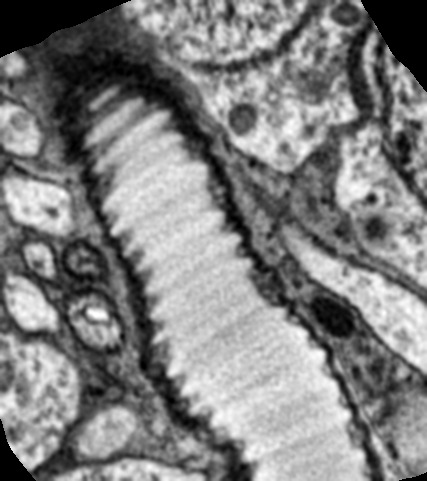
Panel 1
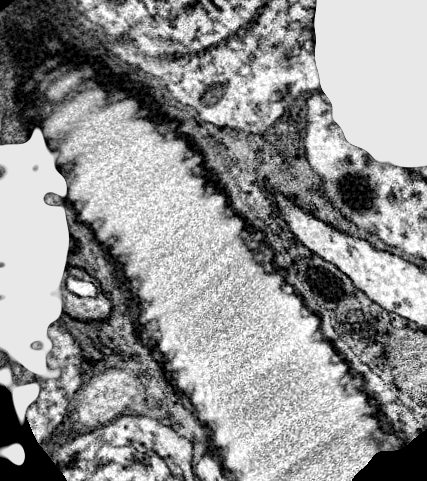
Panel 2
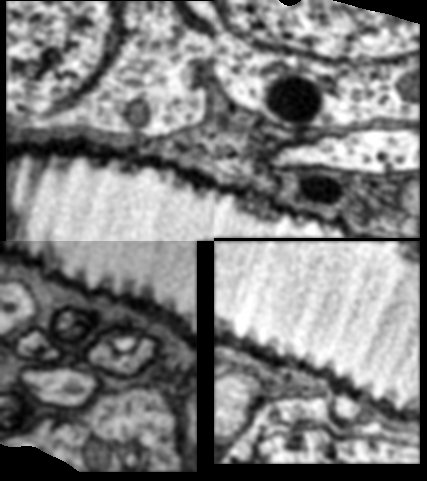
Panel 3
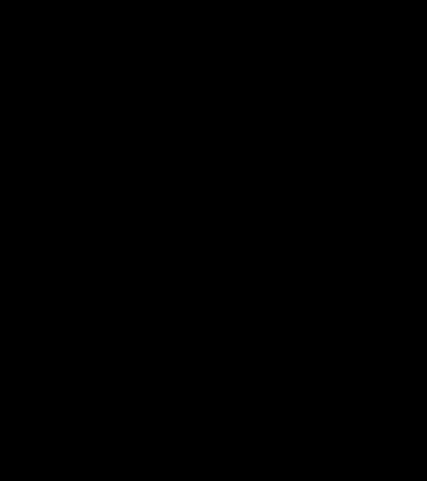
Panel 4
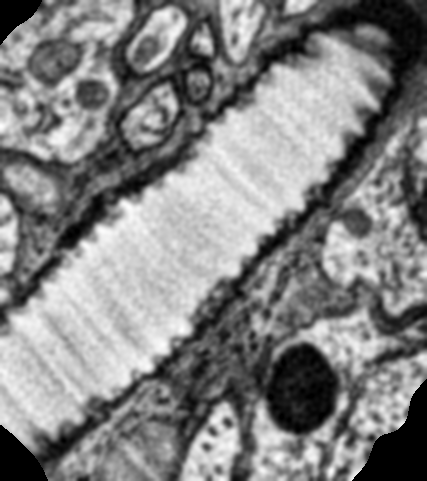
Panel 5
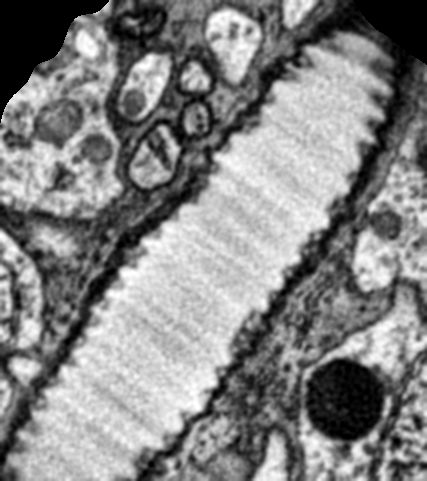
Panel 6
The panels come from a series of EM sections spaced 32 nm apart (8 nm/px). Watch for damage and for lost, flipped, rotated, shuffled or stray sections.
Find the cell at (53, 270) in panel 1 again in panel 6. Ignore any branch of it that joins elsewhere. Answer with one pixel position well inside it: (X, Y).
(195, 78)

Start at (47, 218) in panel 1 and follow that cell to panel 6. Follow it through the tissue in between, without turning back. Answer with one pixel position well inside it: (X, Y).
(233, 37)

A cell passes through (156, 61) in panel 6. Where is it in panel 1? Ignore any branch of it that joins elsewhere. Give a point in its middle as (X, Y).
(33, 314)

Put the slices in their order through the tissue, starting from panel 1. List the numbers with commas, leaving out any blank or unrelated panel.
1, 2, 3, 5, 6

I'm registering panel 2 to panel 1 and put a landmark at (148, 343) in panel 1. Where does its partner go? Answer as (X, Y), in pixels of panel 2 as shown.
(140, 317)

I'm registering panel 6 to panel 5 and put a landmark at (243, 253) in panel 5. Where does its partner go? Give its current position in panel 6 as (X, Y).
(268, 285)

